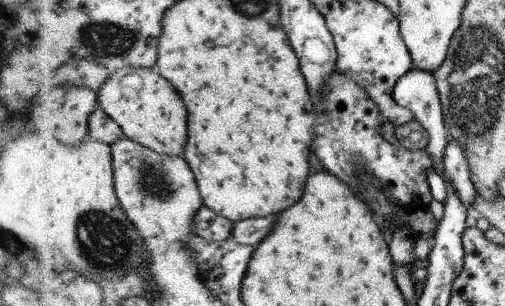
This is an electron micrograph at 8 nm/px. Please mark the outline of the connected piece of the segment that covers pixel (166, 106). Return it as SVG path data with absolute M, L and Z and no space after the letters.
M129 66L113 73L100 91L100 104L119 125L125 136L155 151L182 156L188 145L188 107L176 89L157 68Z

